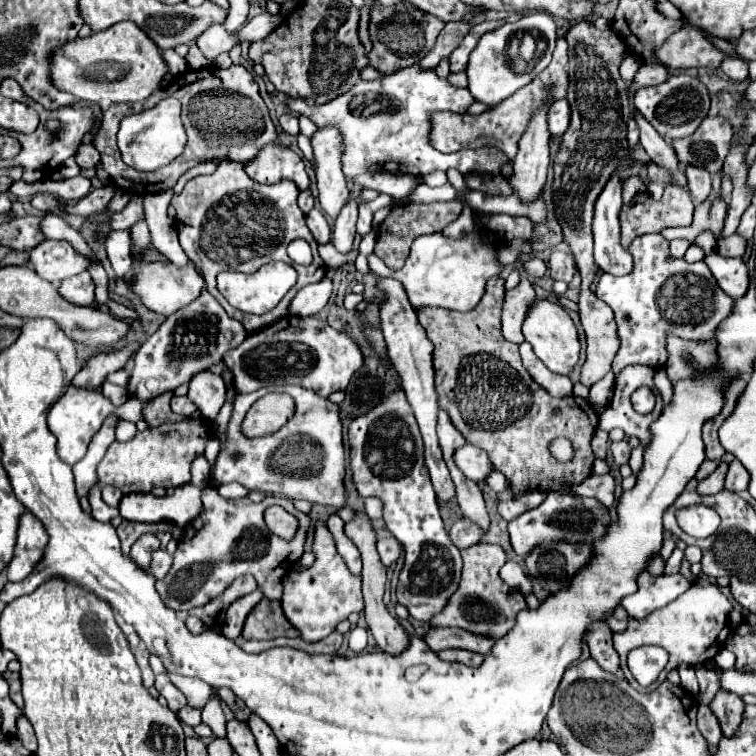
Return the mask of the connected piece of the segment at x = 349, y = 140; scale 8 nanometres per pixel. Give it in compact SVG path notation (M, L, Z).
M411 65L385 75L377 81L359 81L349 93L325 105L307 105L301 99L287 99L287 109L309 117L317 127L333 125L343 137L343 173L355 177L367 171L389 171L409 173L423 177L431 171L447 171L449 167L459 169L463 175L471 171L499 173L499 167L507 157L495 147L481 147L471 151L457 151L451 155L439 153L429 145L429 115L435 111L465 113L473 103L469 89L453 87L447 79L439 79L433 69L419 69Z

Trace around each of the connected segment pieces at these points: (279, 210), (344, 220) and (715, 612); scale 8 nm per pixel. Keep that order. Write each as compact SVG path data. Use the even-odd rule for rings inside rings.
M225 159L219 163L215 173L199 175L191 179L185 185L185 189L171 201L177 209L175 227L179 231L179 243L183 251L203 271L209 293L219 301L219 305L229 313L229 317L241 323L243 323L243 313L233 309L217 289L215 283L217 273L231 271L237 267L239 271L253 273L257 271L257 267L269 261L293 263L285 249L293 239L303 237L313 249L313 263L309 267L299 265L299 289L309 283L319 283L325 277L325 263L321 261L315 239L305 225L305 215L297 205L297 195L299 189L297 185L293 185L293 181L261 185L247 177L241 163ZM235 239L239 243L233 243Z
M351 199L345 209L339 213L333 227L333 245L341 253L349 253L355 239L355 221L357 221L357 201Z
M697 579L681 597L677 597L677 601L653 611L645 619L631 619L625 631L613 633L613 647L621 657L621 669L625 673L625 679L635 689L639 689L639 683L633 681L633 675L627 669L627 653L647 643L661 645L663 649L669 651L669 663L661 671L657 680L645 689L646 692L651 692L666 680L667 673L671 669L677 669L681 663L699 665L711 661L721 651L727 637L737 629L739 623L743 623L743 613L733 609L731 601L721 593L721 589L709 579Z

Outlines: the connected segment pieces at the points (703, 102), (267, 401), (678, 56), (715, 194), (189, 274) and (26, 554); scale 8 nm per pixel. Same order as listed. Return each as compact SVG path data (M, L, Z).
M677 75L677 77L669 77L661 85L637 89L637 93L633 95L633 105L657 129L657 133L663 139L679 139L679 137L689 137L691 133L695 133L695 129L707 117L709 93L699 79Z
M269 393L255 401L243 421L243 433L247 437L263 437L275 433L293 417L295 403L285 393Z
M685 25L677 33L673 33L661 45L661 49L657 49L655 57L669 69L687 69L687 67L717 69L725 55L713 43L709 43L695 27Z
M715 175L713 177L713 191L709 193L709 197L701 205L697 205L693 225L691 227L666 228L660 234L668 241L675 239L675 237L685 237L685 239L693 241L701 231L709 229L717 237L723 227L725 213L727 213L727 203L721 197L721 175Z
M141 221L131 227L131 259L133 259L133 263L131 263L131 277L125 283L147 309L167 317L167 315L175 313L177 309L189 305L201 293L203 279L191 265L177 267L171 261L147 261L143 257L143 251L147 247L151 247L151 235L149 235L147 223Z
M25 513L19 523L15 555L7 565L9 581L21 581L33 573L37 561L41 561L41 553L45 551L45 541L49 541L45 527L41 527L41 523L31 513Z

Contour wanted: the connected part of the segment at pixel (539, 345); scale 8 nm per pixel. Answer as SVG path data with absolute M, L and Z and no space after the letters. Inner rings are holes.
M537 299L523 323L523 335L525 335L525 341L529 341L533 345L535 355L549 367L551 373L571 375L575 363L579 361L581 343L579 343L577 329L573 325L571 317L567 315L567 311L561 305Z

